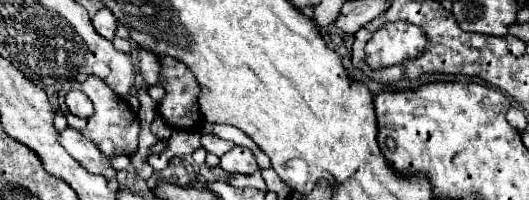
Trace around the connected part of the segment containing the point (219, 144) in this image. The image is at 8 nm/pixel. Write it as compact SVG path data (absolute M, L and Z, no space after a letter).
M201 135L201 147L209 153L215 153L217 157L223 157L231 149L233 141L225 141L217 135Z

